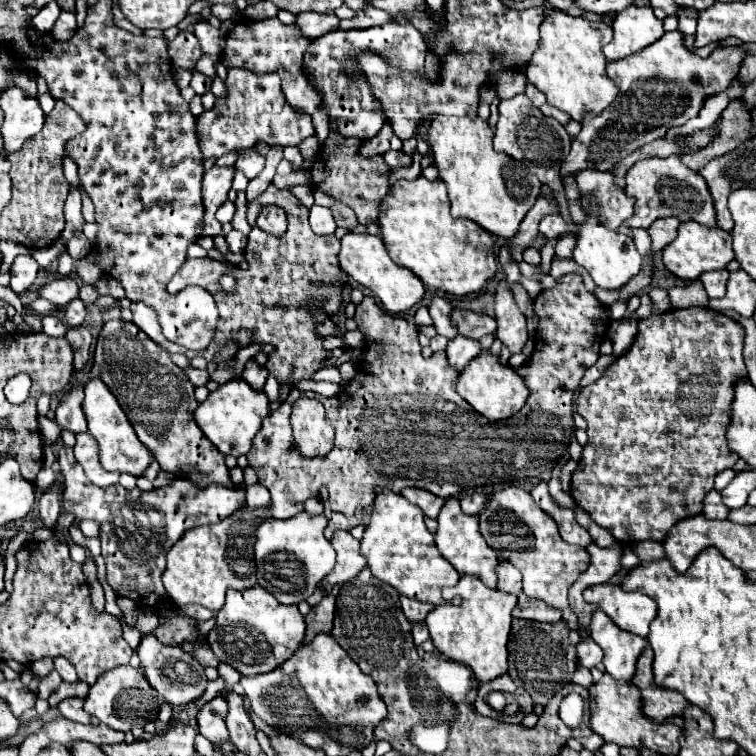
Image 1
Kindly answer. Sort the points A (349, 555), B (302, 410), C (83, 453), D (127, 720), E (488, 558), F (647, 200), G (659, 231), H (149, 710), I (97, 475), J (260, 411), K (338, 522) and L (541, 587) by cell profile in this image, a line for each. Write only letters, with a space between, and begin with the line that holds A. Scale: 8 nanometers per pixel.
A
B
C I
D H
E
F
G
J
K
L

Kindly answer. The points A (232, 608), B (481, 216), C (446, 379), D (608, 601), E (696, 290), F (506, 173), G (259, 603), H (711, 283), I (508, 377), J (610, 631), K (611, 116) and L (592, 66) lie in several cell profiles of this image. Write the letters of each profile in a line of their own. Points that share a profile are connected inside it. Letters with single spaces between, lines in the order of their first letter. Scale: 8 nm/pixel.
A G
B F
C
D
E
H
I
J
K
L

